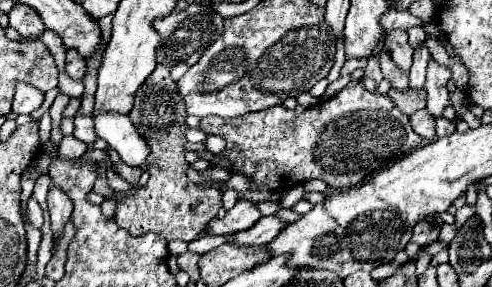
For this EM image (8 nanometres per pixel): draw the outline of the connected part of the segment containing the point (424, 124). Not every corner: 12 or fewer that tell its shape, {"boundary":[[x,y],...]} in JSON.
{"boundary":[[424,109],[410,115],[420,137],[434,139],[434,117]]}

